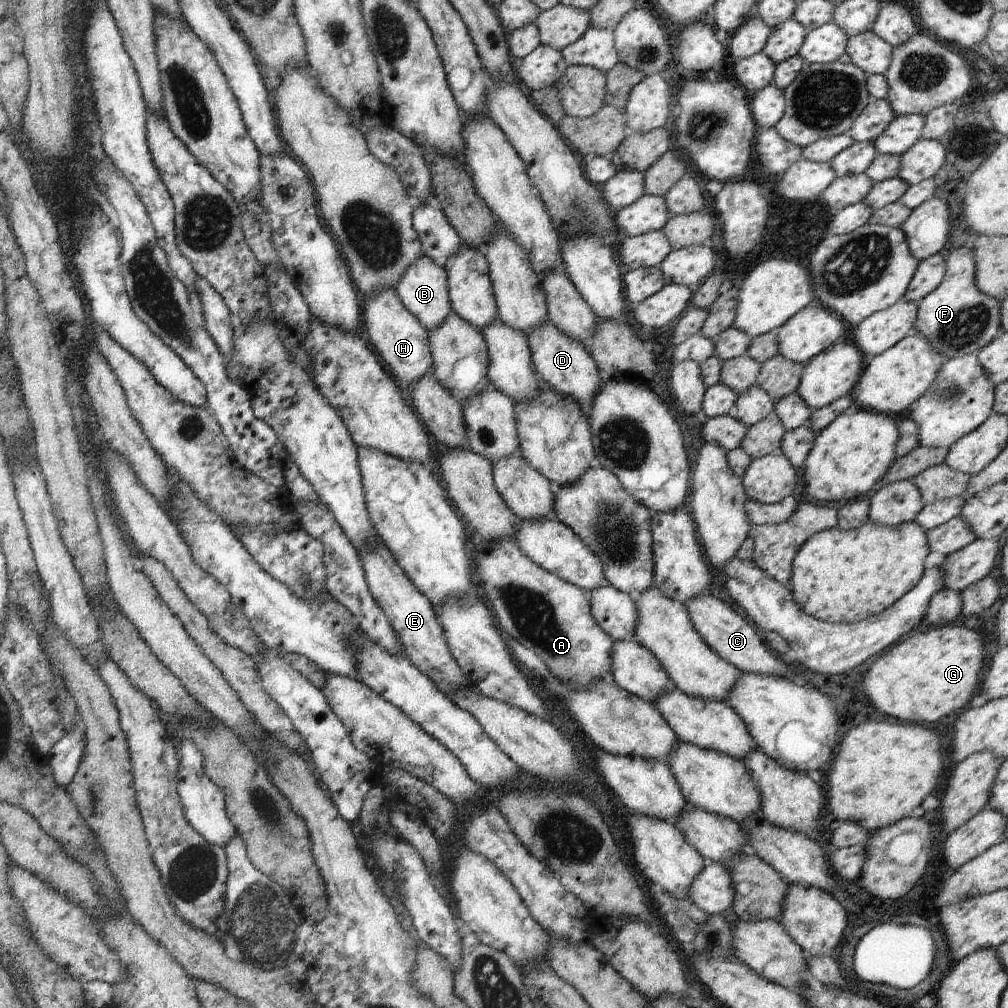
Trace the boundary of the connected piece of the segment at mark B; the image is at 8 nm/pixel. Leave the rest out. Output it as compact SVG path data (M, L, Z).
M423 255L408 270L404 270L404 274L395 288L402 306L410 314L414 314L414 318L420 322L420 326L426 332L432 332L434 328L442 326L442 322L446 322L446 318L450 318L450 314L454 314L450 305L447 280L444 268L437 266L430 258Z

